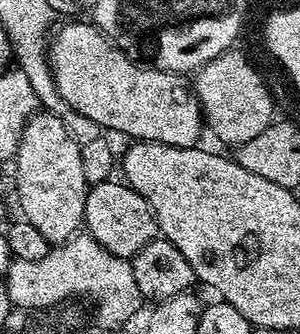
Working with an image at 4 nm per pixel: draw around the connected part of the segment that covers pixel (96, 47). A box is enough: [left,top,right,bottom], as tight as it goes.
[49,19,205,149]

